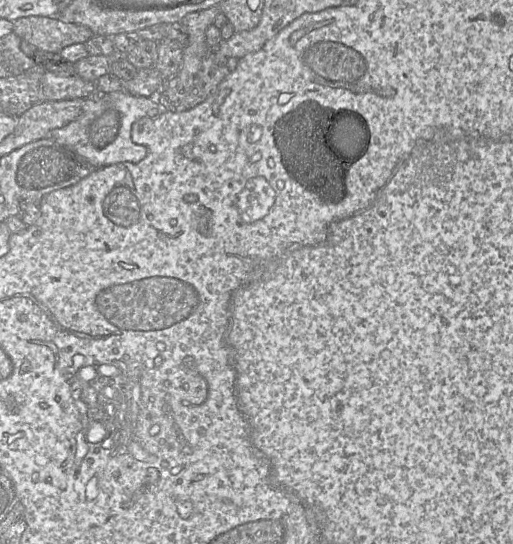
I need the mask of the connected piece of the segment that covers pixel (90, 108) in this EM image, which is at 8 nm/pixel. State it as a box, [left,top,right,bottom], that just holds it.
[47,90,162,169]

